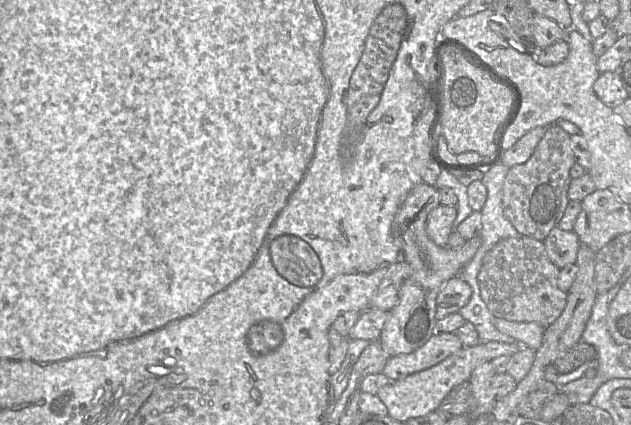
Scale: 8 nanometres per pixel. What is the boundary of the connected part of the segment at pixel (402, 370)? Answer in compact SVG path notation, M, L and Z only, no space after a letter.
M455 333L433 334L413 352L389 357L382 373L391 381L431 368L463 347Z

